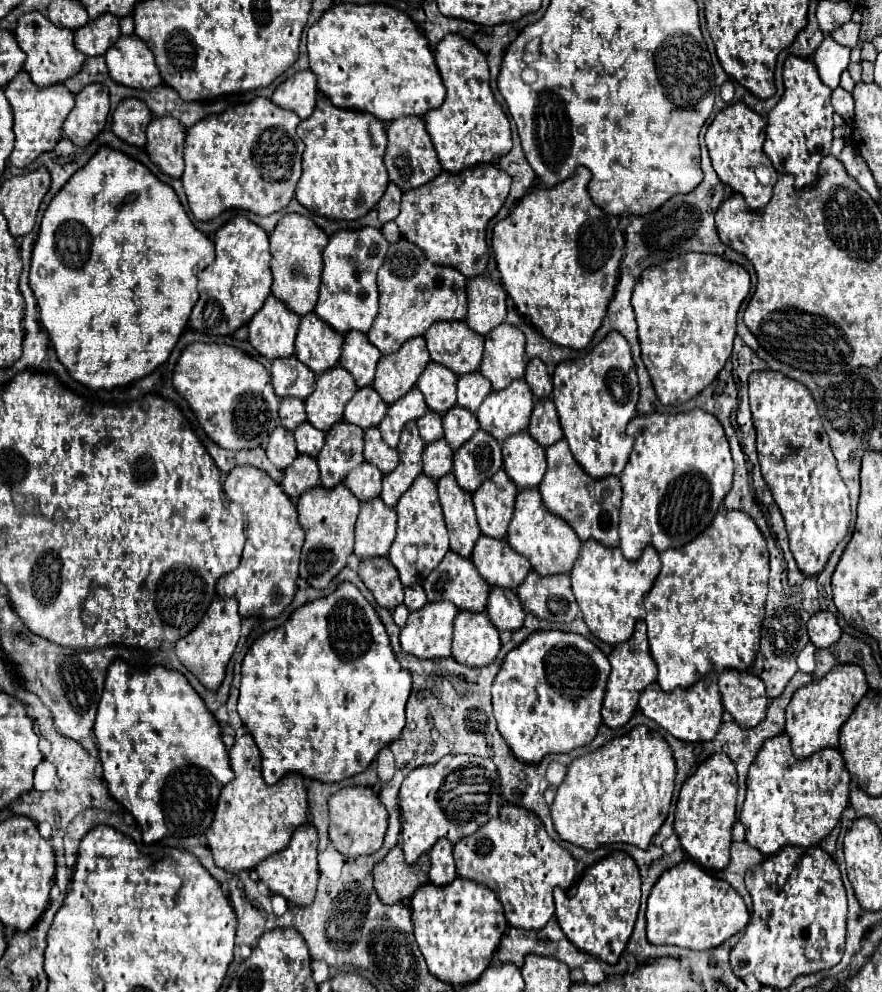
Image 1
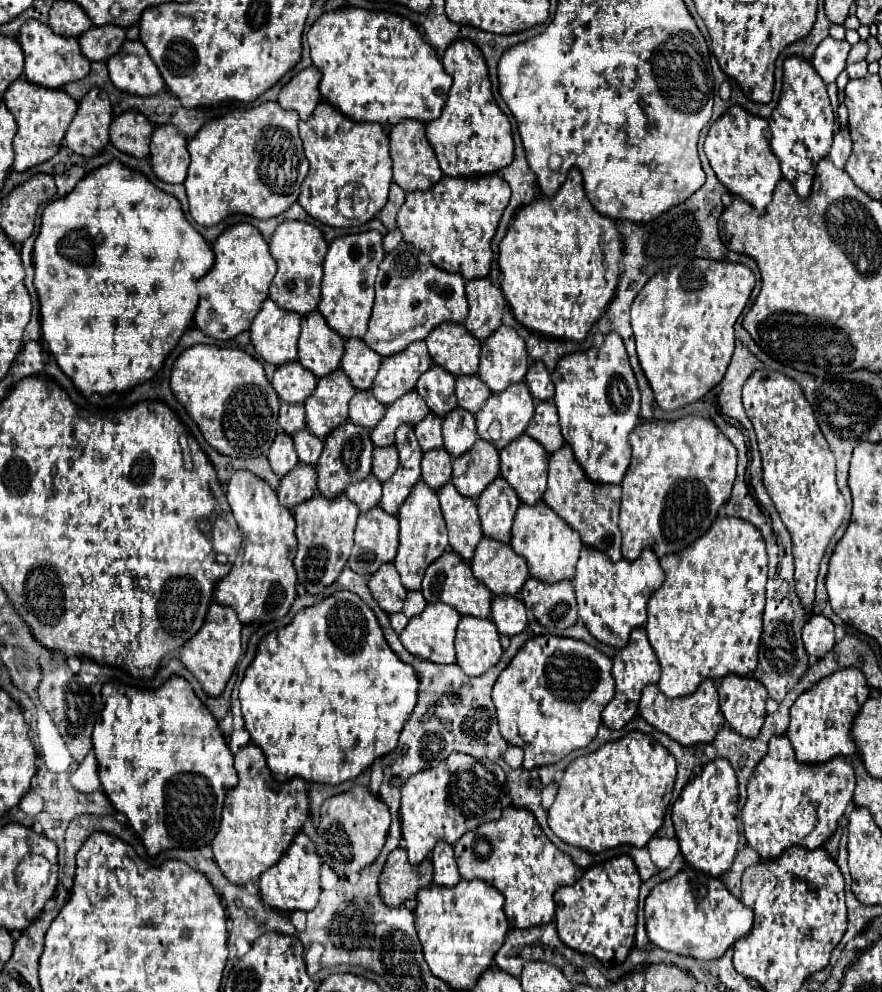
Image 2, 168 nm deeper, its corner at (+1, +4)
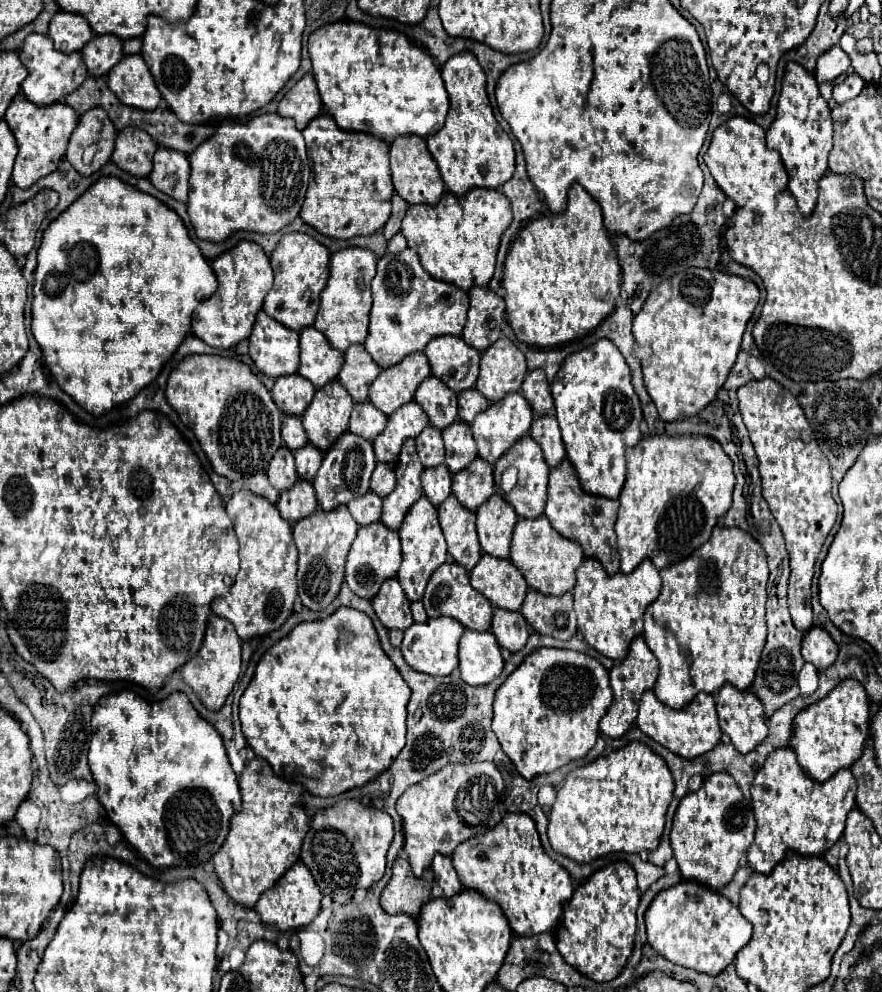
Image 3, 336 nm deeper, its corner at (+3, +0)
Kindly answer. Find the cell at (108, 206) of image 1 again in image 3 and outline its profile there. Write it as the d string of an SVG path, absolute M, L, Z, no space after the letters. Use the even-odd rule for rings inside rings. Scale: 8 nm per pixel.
M115 176L99 178L87 190L87 194L81 194L81 198L77 198L77 202L73 202L73 206L69 206L69 210L61 212L45 228L41 246L37 250L37 262L39 264L37 264L37 270L33 274L35 276L35 286L33 286L33 324L31 324L31 332L33 332L35 340L39 342L39 346L43 350L43 358L45 358L47 368L51 370L51 374L55 376L55 380L59 382L63 392L67 392L81 408L85 408L87 412L91 412L95 416L101 416L103 412L111 410L117 404L129 402L131 398L137 396L137 392L141 388L145 388L149 382L153 382L157 378L163 364L173 356L173 352L179 348L183 338L191 332L191 318L193 318L193 312L195 312L197 304L217 288L217 280L215 280L215 272L213 272L211 264L201 254L197 244L189 238L187 228L185 228L183 220L177 216L177 212L173 208L165 206L155 196L139 192L137 188L121 182Z

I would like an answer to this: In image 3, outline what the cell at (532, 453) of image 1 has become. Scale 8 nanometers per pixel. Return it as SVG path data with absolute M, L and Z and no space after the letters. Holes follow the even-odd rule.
M525 434L525 438L519 438L495 464L495 488L499 494L505 494L505 500L515 508L515 512L521 518L537 518L543 514L545 508L545 500L547 500L547 478L549 478L549 466L543 458L543 452L539 448L539 444ZM507 468L517 468L519 470L519 480L515 484L515 488L511 492L503 492L501 490L501 472Z

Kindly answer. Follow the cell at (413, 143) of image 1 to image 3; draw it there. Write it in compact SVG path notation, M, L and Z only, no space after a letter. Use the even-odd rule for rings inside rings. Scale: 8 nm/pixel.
M399 136L393 140L391 150L389 150L389 158L391 158L391 178L393 178L393 186L395 192L409 204L437 204L441 194L445 192L445 184L441 180L439 168L433 162L433 156L429 154L429 150L423 144L421 136Z

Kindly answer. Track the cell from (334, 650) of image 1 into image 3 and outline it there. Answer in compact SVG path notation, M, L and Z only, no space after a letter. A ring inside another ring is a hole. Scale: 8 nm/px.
M341 606L323 620L297 624L289 636L263 654L241 696L239 718L249 746L271 764L277 776L301 784L315 796L337 796L373 780L403 750L409 696L409 686L381 650L375 626L367 614Z

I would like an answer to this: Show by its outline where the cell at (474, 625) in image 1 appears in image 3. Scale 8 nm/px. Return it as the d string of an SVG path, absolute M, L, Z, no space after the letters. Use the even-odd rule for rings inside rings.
M465 630L459 642L459 670L469 686L483 686L503 670L501 648L491 632Z

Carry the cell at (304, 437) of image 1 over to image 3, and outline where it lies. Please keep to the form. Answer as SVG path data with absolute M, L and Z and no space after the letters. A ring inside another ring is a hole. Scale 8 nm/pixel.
M305 444L303 448L295 450L293 456L295 456L295 464L297 464L297 474L299 474L299 478L313 480L313 478L315 478L315 472L317 472L319 466L321 466L323 452L317 450L313 444Z

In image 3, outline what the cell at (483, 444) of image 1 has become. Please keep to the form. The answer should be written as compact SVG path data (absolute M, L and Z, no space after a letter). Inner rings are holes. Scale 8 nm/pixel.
M475 458L467 468L453 474L453 494L469 508L477 510L495 492L493 466L483 458Z

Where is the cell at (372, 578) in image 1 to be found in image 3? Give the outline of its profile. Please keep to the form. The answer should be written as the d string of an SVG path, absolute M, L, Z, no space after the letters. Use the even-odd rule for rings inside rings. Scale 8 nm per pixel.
M395 578L385 580L377 596L373 598L373 610L389 630L391 628L407 630L413 624L409 604L411 602L405 598L405 592Z

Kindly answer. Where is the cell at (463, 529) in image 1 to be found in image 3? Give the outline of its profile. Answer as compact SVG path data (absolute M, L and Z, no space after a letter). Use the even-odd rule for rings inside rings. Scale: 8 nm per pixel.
M451 494L439 506L439 522L447 540L447 552L457 564L471 572L481 556L481 546L475 530L475 512L465 510L465 506L461 506Z

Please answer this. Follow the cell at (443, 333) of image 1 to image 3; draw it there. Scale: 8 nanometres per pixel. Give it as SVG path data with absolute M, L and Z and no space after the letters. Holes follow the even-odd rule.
M437 336L427 348L425 356L431 364L431 374L447 382L455 392L475 386L479 374L481 352L465 344L461 336Z

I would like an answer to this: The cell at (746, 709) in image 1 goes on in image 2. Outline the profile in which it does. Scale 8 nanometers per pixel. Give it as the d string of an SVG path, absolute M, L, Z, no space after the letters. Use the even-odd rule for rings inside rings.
M729 674L719 682L719 704L731 730L745 738L755 738L765 720L767 690L755 678Z

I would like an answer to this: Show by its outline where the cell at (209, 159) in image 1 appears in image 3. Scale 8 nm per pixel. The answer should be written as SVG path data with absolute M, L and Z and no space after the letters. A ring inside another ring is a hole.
M261 114L251 118L249 122L237 122L237 120L223 122L213 136L209 136L203 144L197 146L197 150L189 154L189 164L191 164L191 178L189 178L187 212L191 224L195 226L195 234L211 242L221 242L235 230L273 234L283 226L287 226L289 222L293 222L303 206L311 174L301 132L297 130L291 118L283 118L279 114Z

